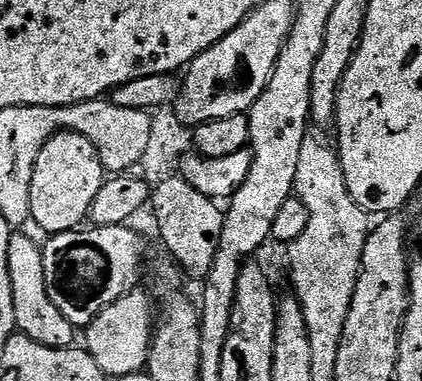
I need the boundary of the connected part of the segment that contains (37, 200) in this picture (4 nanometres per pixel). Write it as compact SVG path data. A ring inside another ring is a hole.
M58 131L56 135L50 137L47 145L39 153L35 161L35 169L31 177L31 209L29 214L32 222L38 223L43 230L49 231L50 236L58 235L64 231L76 231L89 219L89 210L99 193L99 189L104 187L107 172L105 166L101 164L101 155L78 131Z

